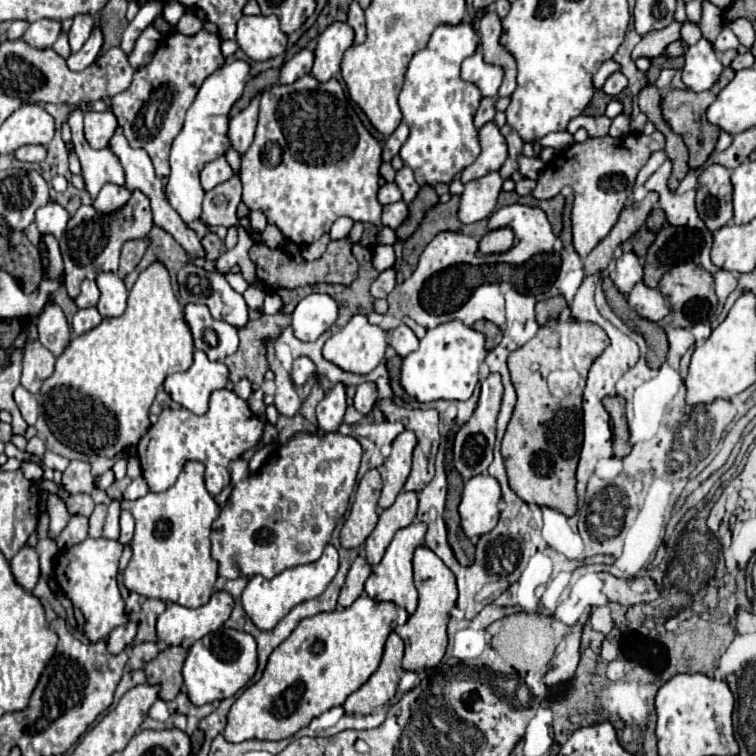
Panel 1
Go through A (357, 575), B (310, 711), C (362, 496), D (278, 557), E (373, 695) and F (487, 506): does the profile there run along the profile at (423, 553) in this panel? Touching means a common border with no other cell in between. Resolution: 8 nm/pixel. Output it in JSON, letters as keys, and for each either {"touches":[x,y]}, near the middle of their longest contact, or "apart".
{"A":"apart","B":{"touches":[402,624]},"C":"apart","D":"apart","E":{"touches":[403,650]},"F":"apart"}

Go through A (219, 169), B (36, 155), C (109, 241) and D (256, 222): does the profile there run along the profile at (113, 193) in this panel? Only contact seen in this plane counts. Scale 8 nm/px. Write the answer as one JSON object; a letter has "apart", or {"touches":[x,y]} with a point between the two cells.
{"A":"apart","B":"apart","C":{"touches":[115,210]},"D":"apart"}

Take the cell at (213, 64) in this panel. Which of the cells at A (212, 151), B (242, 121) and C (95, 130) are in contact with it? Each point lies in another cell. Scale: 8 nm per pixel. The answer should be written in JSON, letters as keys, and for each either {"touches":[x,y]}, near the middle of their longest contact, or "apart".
{"A":{"touches":[185,114]},"B":"apart","C":{"touches":[114,116]}}

